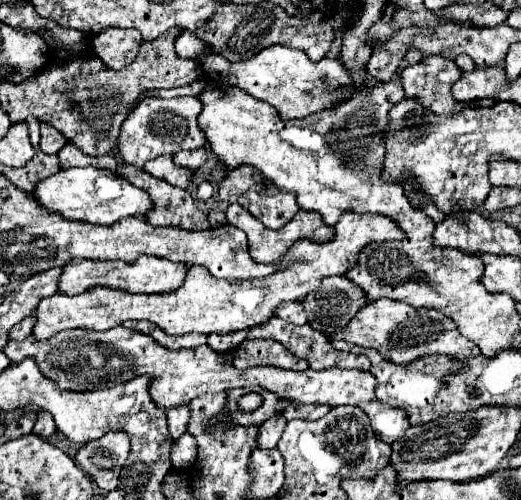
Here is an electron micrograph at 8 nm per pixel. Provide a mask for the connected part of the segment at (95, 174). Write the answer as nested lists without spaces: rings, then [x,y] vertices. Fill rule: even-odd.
[[[95,167],[61,169],[59,173],[37,185],[33,197],[49,211],[61,213],[65,219],[85,221],[93,225],[111,225],[123,217],[145,217],[145,213],[153,209],[153,201],[149,199],[147,191],[131,185],[125,177],[119,177],[113,171],[103,171]]]

